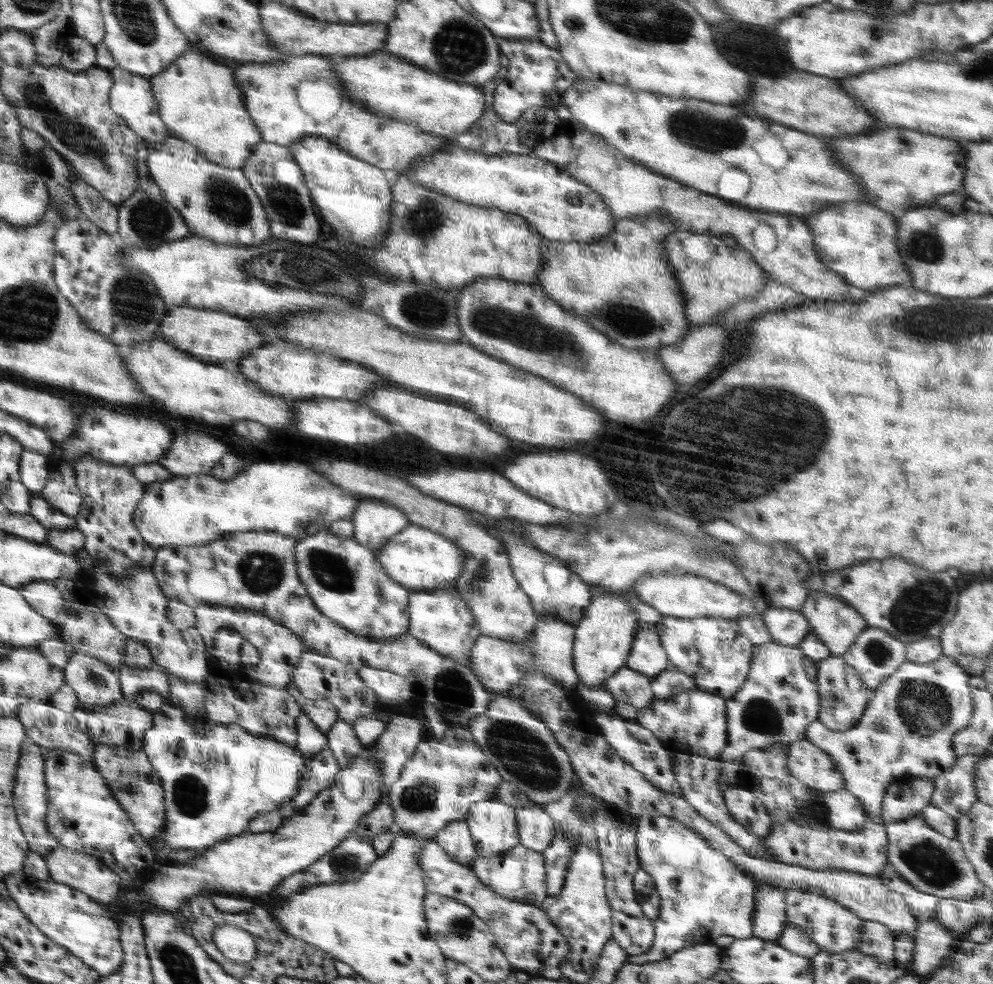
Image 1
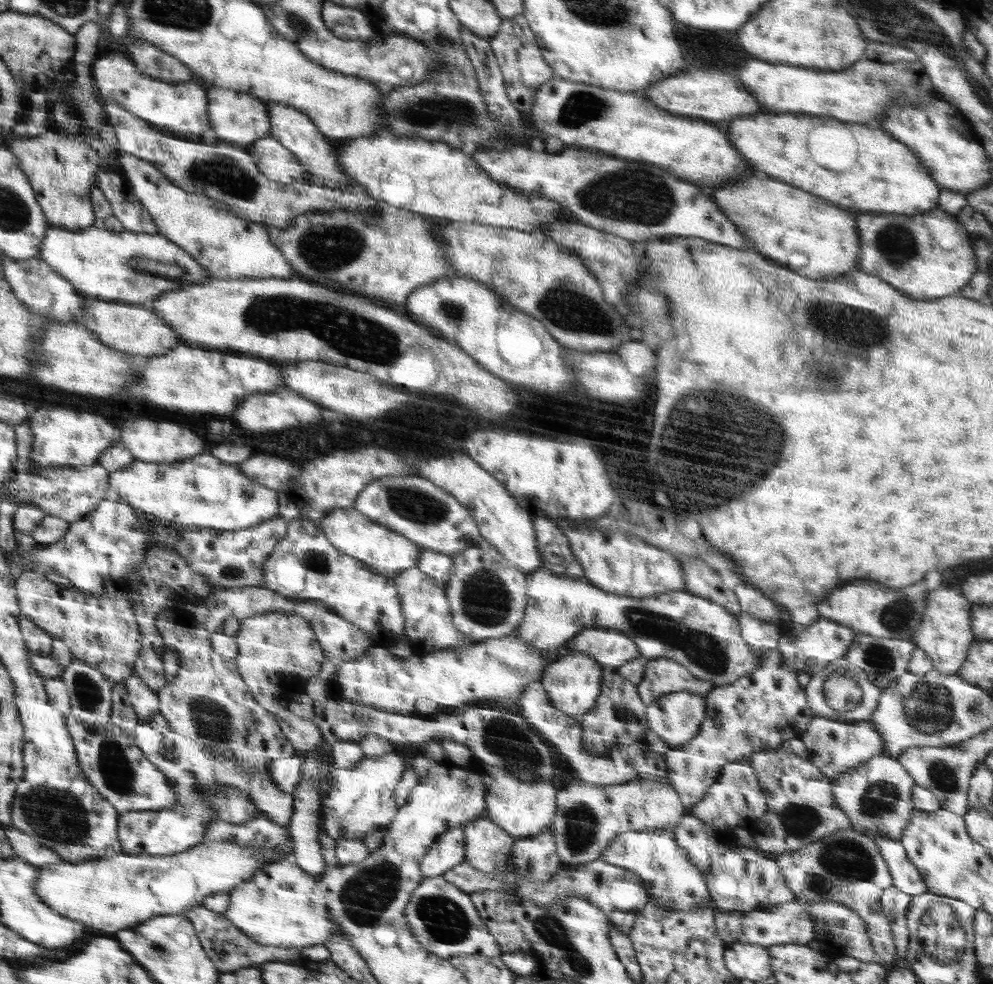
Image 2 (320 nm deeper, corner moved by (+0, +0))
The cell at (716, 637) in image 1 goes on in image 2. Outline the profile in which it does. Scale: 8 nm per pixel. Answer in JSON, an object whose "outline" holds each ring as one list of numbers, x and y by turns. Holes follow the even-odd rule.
{"outline":[[543,566,539,569,533,570,527,575,527,598,529,600,526,610,526,616,523,617,523,622,513,632,513,637,520,637,524,639,524,642,530,643,533,647,536,647,542,654,548,653,548,658,551,658,550,652,554,650,559,650,564,646,577,632,580,632,584,629,589,628,598,628,604,627,605,629,612,629,616,631,623,632,628,635,628,638,631,638,635,641,637,649,641,657,646,659,656,659,656,658,666,658,672,659,674,662,678,662,686,668,693,676,704,681,711,682,713,687,730,685,738,682,740,677,748,677,756,667,758,667,759,653,754,652,751,646,741,637,739,623,736,621,736,616,732,614,729,610,726,610,724,607,721,607,715,602,710,602,710,600,702,598,701,596,690,594,688,591,678,591,678,592,663,592,662,594,657,594,651,597,628,597,612,594,611,592,604,592,596,586,592,585,588,581,582,578,576,577,565,577,564,575,557,575,551,570,544,568]]}

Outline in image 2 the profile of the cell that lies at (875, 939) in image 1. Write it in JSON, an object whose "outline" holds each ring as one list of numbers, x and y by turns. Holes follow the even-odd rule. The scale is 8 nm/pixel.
{"outline":[[850,828,832,832,830,837,805,844,792,852,765,854,776,861,796,900,809,904,838,903,853,910,867,924,867,933,880,964,890,967,897,952,890,923,881,907,881,896,884,889,893,886,893,880,872,838]]}

